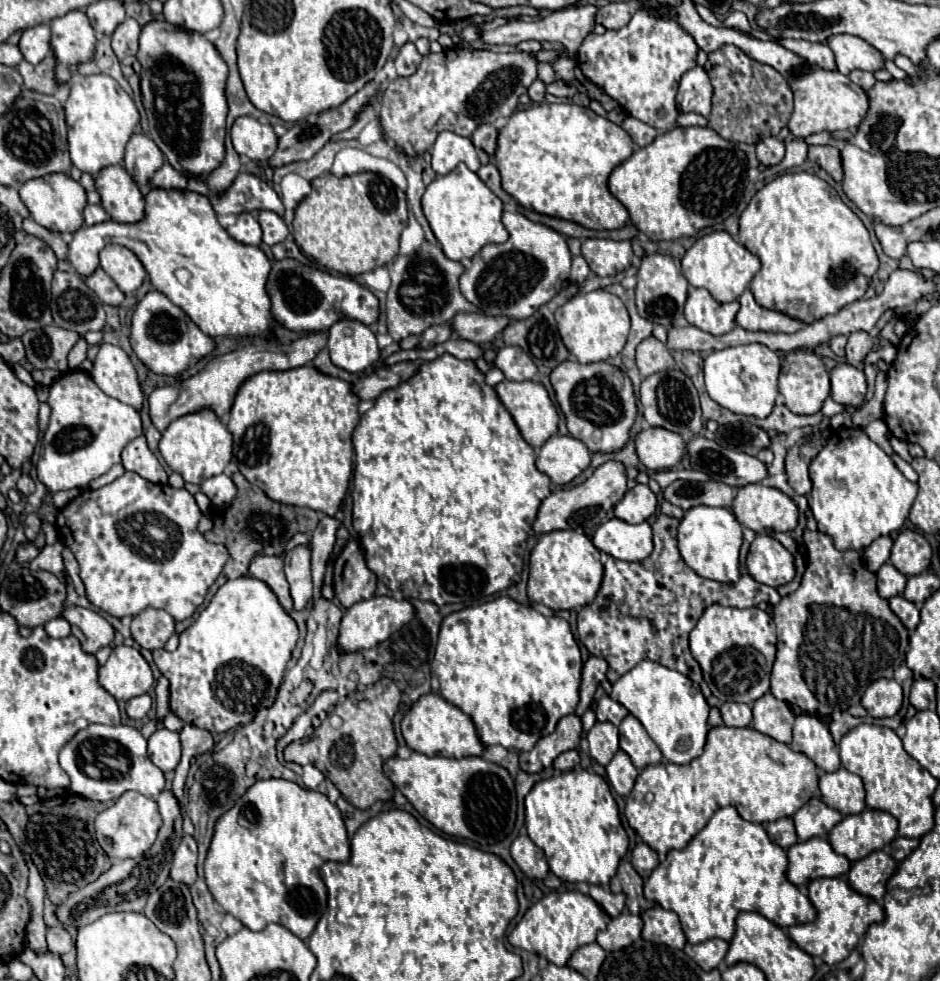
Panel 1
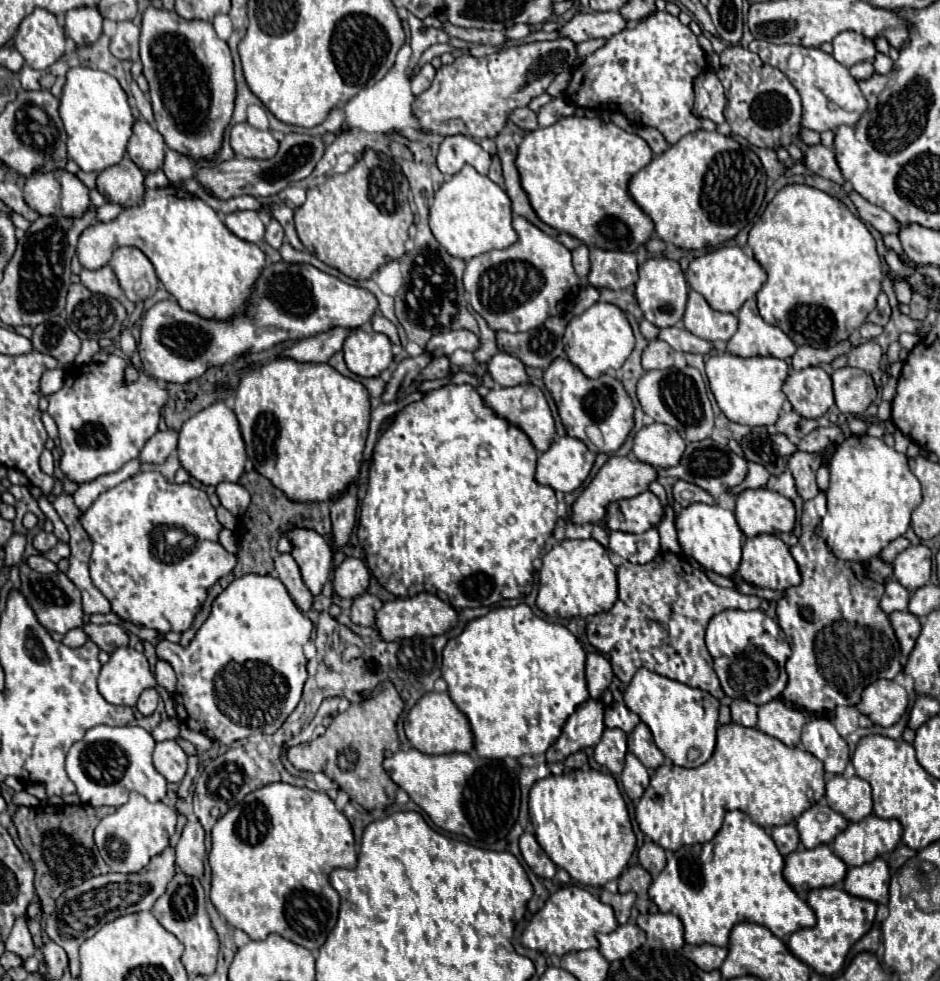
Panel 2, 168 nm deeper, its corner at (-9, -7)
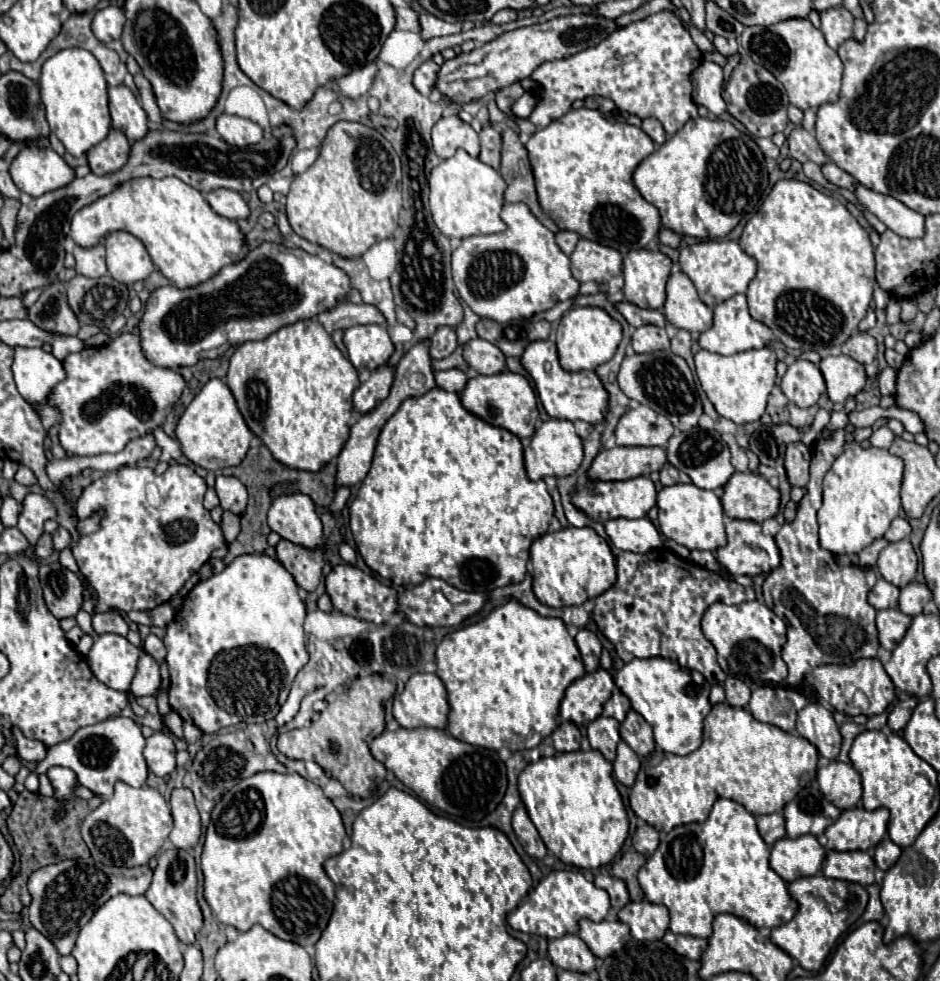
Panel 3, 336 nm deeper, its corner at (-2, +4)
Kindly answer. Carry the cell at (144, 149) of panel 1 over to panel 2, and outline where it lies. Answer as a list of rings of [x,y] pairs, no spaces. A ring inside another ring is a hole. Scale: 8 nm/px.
[[[134,119],[132,137],[128,141],[126,153],[142,171],[158,171],[164,163],[164,137],[152,129],[144,119]]]

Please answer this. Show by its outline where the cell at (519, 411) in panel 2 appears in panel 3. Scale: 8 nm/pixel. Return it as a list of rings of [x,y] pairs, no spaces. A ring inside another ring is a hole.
[[[501,372],[501,374],[493,374],[493,376],[471,378],[467,382],[467,388],[461,392],[461,402],[475,416],[483,418],[485,422],[489,422],[493,426],[507,428],[509,432],[513,432],[521,440],[527,440],[533,436],[535,422],[539,420],[537,396],[535,396],[529,380],[525,376],[513,374],[513,372]]]

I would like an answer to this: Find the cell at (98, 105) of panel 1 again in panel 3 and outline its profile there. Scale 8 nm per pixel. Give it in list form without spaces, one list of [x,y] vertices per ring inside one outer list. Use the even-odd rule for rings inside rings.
[[[67,48],[57,52],[41,70],[41,100],[47,110],[51,132],[63,142],[71,156],[83,156],[95,144],[103,142],[111,132],[107,80],[97,58],[83,48]]]

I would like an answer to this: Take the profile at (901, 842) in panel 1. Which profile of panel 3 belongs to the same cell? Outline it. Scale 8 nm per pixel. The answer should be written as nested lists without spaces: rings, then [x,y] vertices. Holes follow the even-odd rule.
[[[885,836],[879,842],[879,846],[875,848],[875,864],[877,864],[877,868],[883,870],[883,872],[889,870],[897,862],[899,854],[901,854],[901,848],[889,836]]]

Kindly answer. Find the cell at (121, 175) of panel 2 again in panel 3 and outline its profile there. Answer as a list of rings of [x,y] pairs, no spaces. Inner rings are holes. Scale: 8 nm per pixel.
[[[111,130],[103,142],[87,152],[91,172],[95,172],[97,176],[107,176],[107,172],[119,172],[119,168],[127,164],[129,150],[131,148],[125,134],[119,130]]]

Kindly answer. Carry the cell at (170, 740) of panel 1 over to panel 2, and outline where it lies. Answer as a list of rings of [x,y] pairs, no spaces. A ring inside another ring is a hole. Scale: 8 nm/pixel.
[[[176,741],[156,743],[154,767],[168,783],[180,783],[186,775],[186,753]]]

